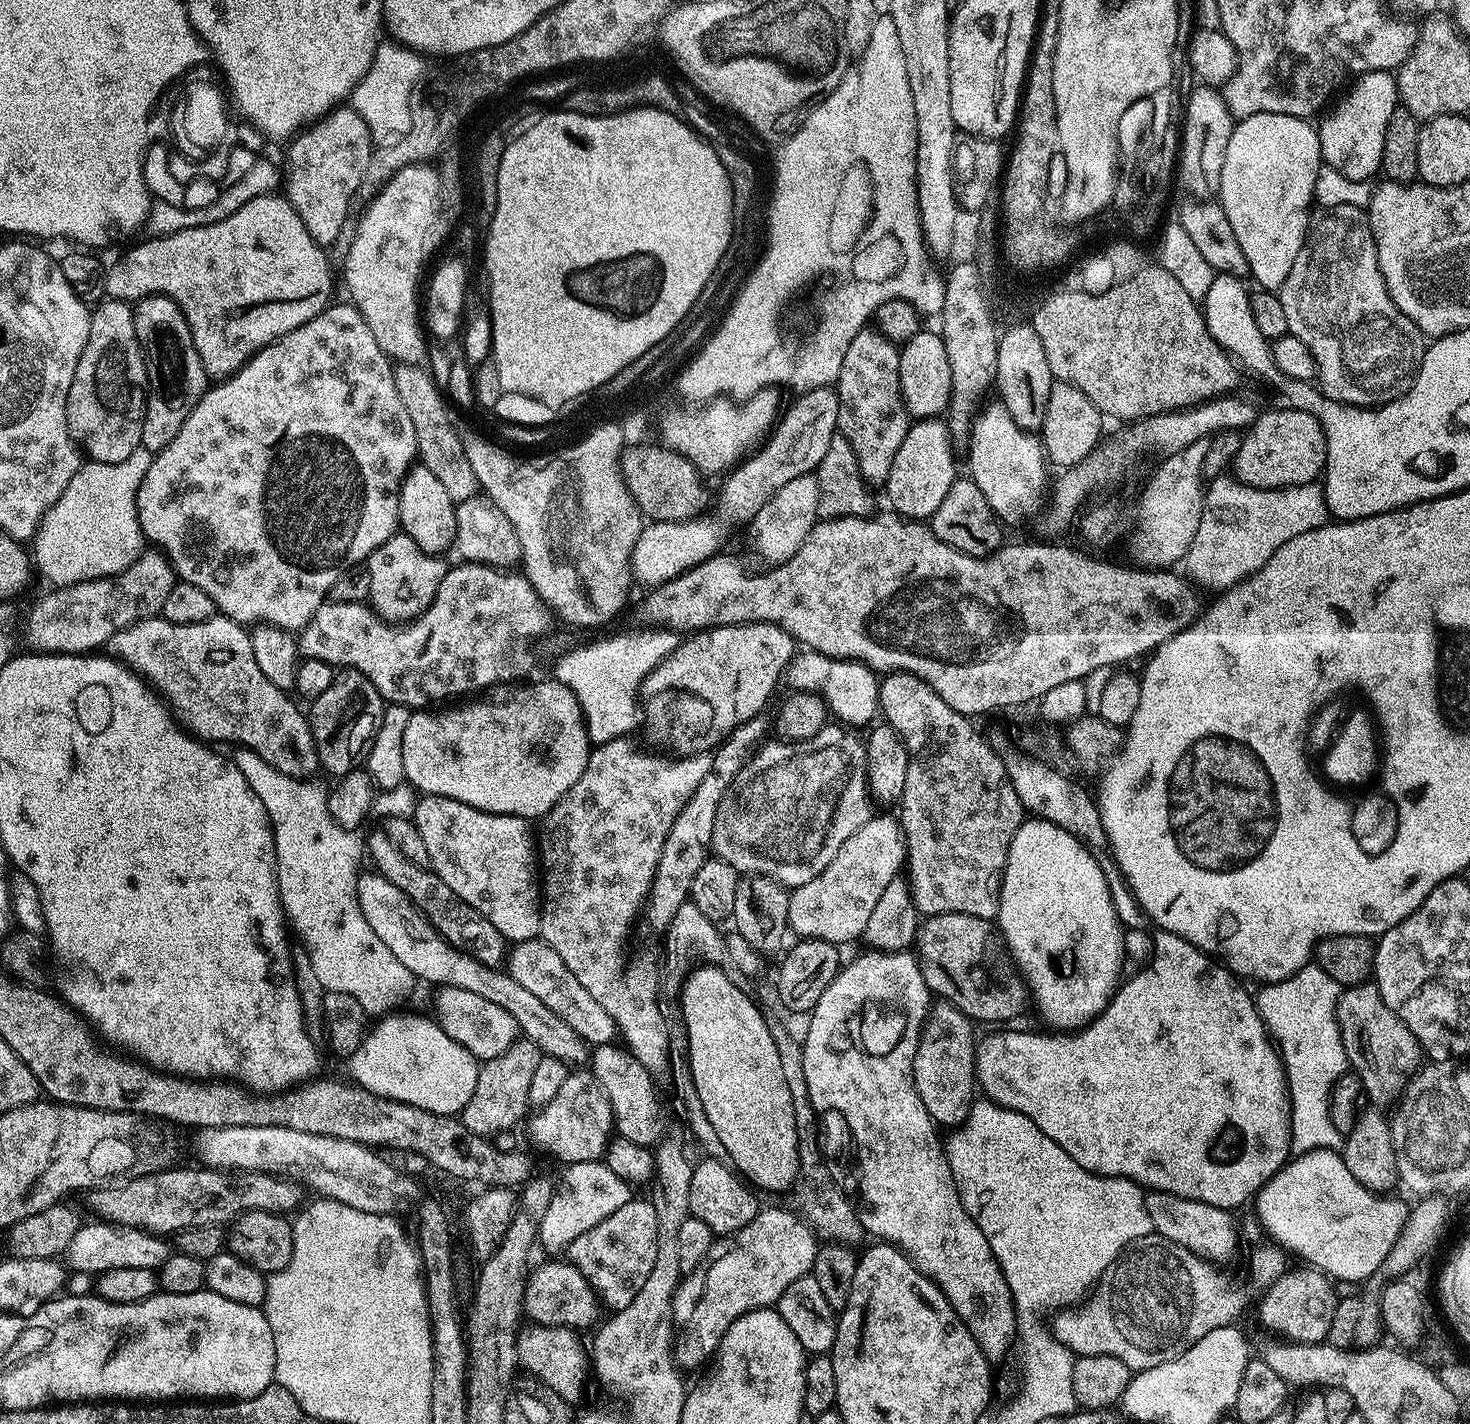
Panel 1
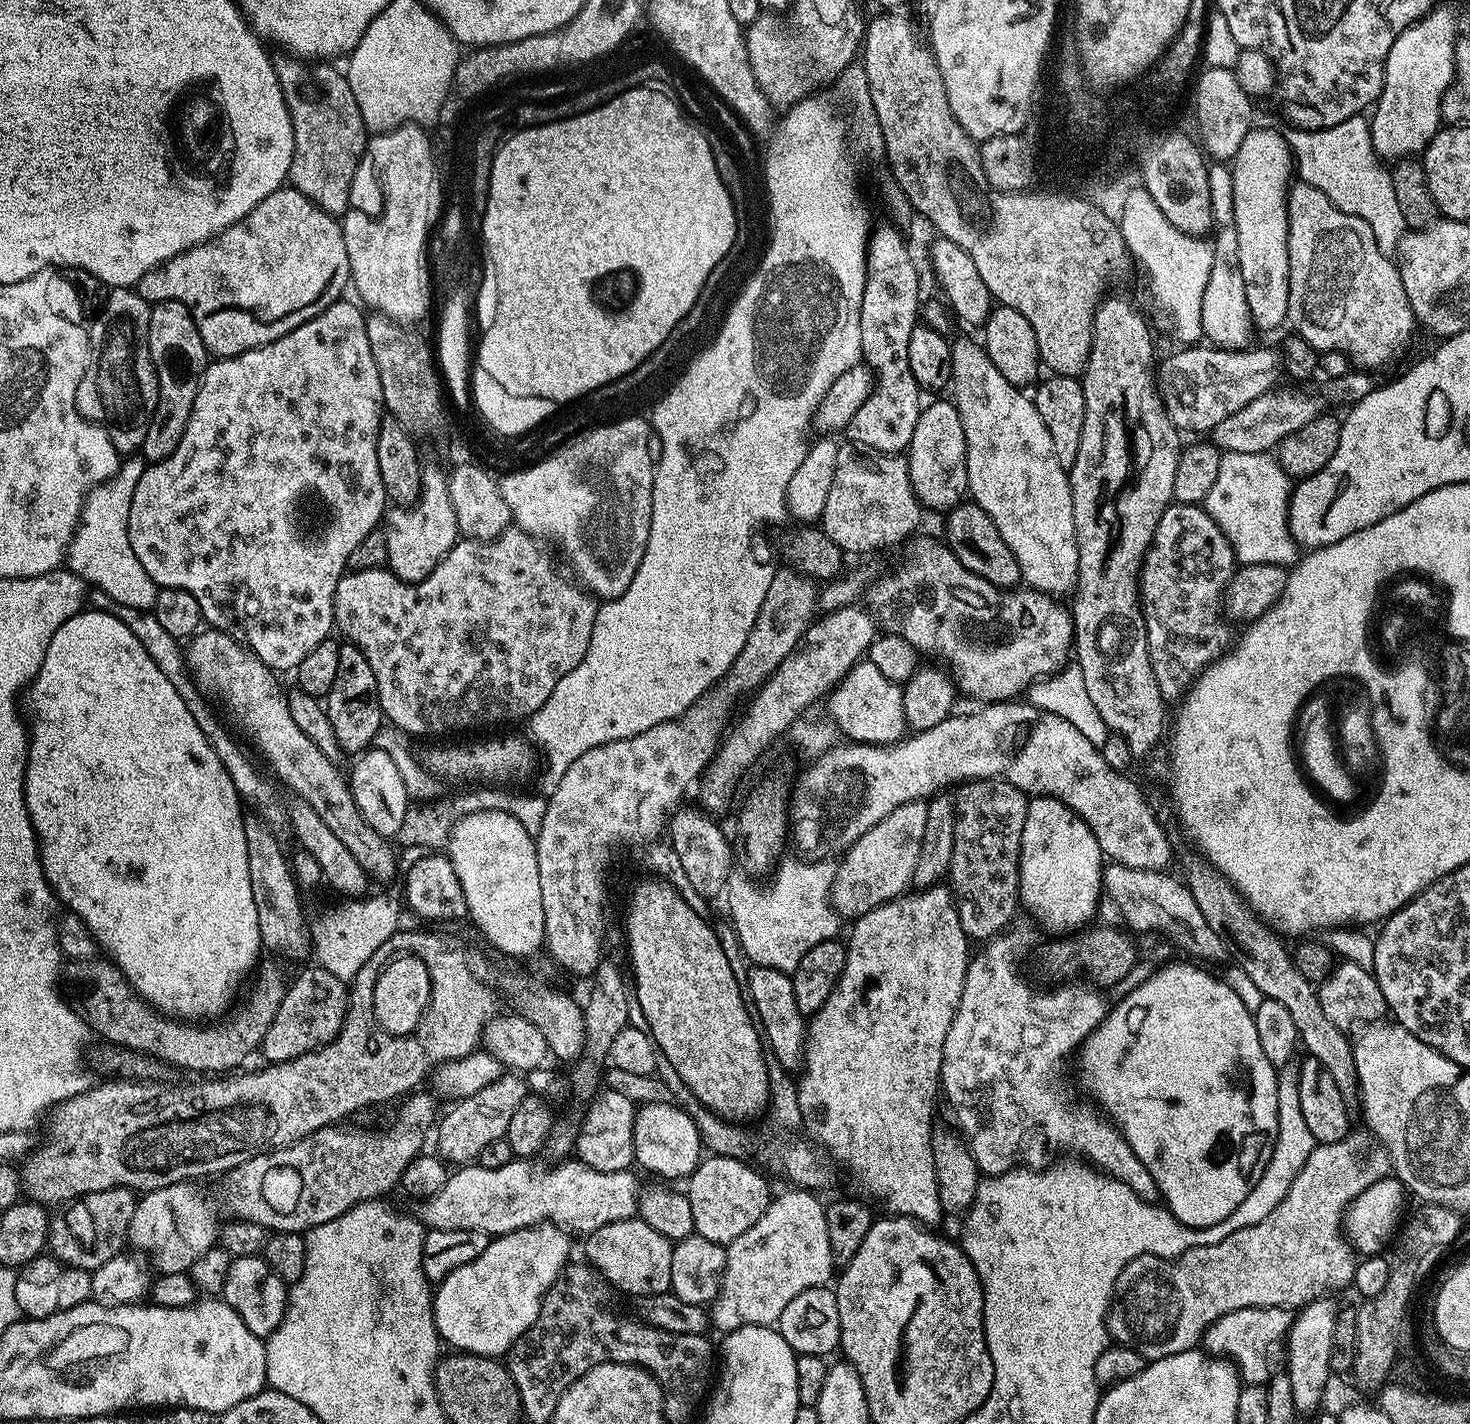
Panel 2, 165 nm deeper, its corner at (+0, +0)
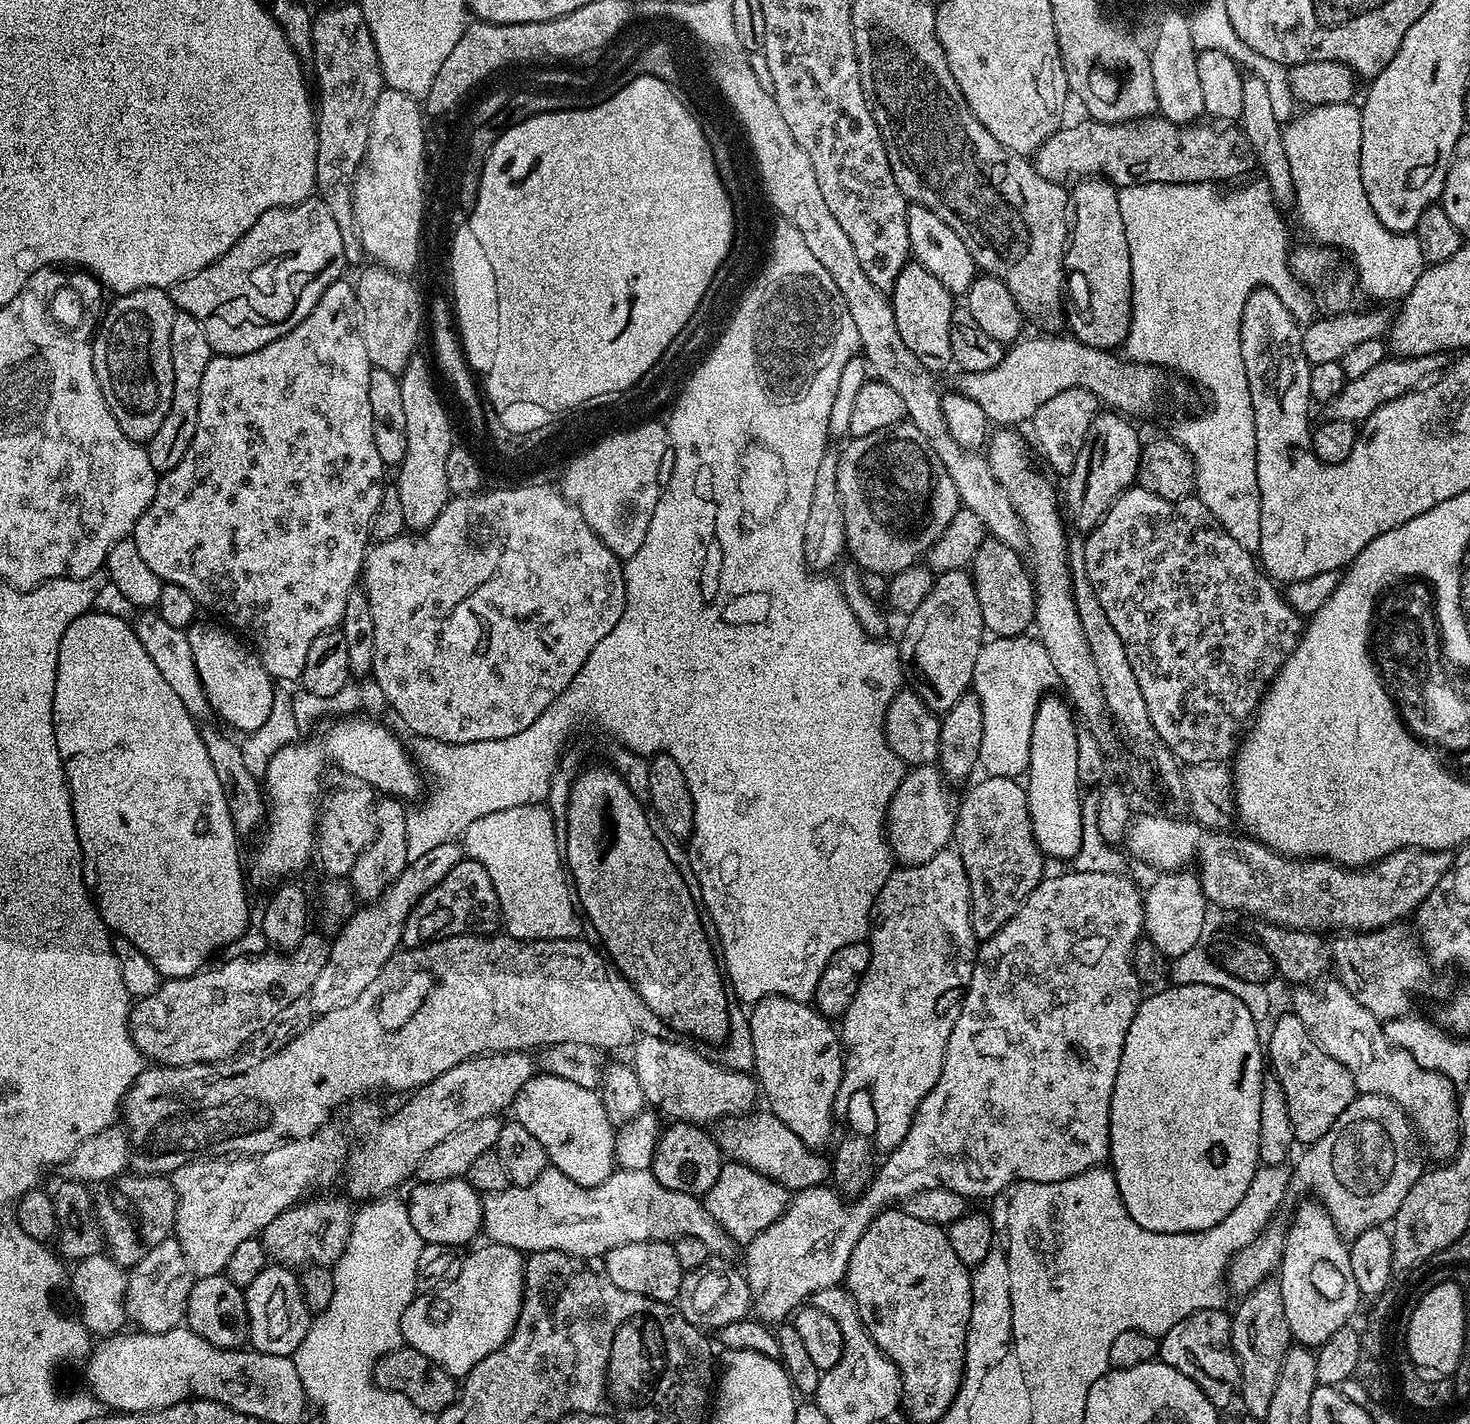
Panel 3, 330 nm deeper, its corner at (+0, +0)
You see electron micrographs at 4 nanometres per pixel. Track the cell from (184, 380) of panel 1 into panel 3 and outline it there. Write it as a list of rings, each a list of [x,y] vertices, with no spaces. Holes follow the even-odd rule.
[[[177,311],[174,323],[170,325],[170,362],[174,362],[174,390],[170,398],[170,410],[166,410],[162,426],[158,426],[156,433],[146,442],[150,466],[154,466],[157,474],[174,470],[174,466],[182,462],[182,454],[190,450],[190,442],[194,442],[194,430],[198,430],[202,374],[206,374],[206,366],[212,361],[213,355],[198,318],[194,318],[189,312]]]

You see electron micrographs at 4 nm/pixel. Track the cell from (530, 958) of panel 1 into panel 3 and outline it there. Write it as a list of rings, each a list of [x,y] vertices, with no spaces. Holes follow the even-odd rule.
[[[643,1035],[635,1041],[631,1049],[630,1067],[636,1071],[645,1101],[665,1117],[672,1116],[668,1118],[673,1121],[701,1126],[707,1125],[707,1120],[716,1122],[721,1118],[743,1116],[753,1111],[755,1104],[752,1103],[756,1096],[758,1100],[757,1081],[747,1071],[736,1071],[720,1062],[715,1064],[710,1057],[703,1056],[691,1046],[696,1047],[676,1038],[663,1040]]]

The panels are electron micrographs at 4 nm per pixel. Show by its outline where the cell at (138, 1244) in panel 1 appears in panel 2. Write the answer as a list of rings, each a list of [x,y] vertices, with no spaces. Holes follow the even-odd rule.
[[[196,1182],[171,1184],[145,1192],[137,1199],[134,1218],[130,1218],[128,1244],[141,1248],[136,1249],[141,1253],[149,1252],[157,1273],[188,1272],[206,1250],[217,1247],[222,1220],[216,1217],[215,1206],[198,1185]]]

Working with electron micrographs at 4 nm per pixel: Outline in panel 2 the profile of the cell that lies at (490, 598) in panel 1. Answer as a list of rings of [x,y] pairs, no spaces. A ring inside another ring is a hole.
[[[509,526],[492,540],[457,539],[456,545],[449,550],[446,558],[442,558],[442,562],[434,566],[432,573],[417,584],[407,584],[405,580],[398,579],[387,567],[357,572],[345,571],[344,577],[334,590],[335,627],[347,643],[356,644],[362,654],[366,654],[366,662],[370,662],[370,670],[374,670],[374,678],[378,682],[380,711],[387,719],[388,716],[392,719],[389,720],[391,727],[415,738],[424,736],[427,732],[432,736],[438,735],[439,732],[464,732],[467,728],[480,728],[483,724],[496,724],[499,720],[504,724],[510,723],[511,720],[527,721],[544,705],[546,698],[550,698],[554,686],[558,686],[561,678],[570,674],[570,670],[574,670],[578,662],[582,662],[586,646],[590,646],[590,634],[594,632],[597,601],[579,583],[573,582],[567,575],[564,577],[556,569],[551,554],[543,546],[545,547],[529,532]]]

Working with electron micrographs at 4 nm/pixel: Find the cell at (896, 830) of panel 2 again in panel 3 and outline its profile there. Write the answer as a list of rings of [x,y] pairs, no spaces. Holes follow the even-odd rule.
[[[935,763],[918,764],[905,771],[888,807],[886,821],[888,844],[901,865],[930,862],[934,854],[945,851],[953,843],[957,809],[944,787],[946,781]]]

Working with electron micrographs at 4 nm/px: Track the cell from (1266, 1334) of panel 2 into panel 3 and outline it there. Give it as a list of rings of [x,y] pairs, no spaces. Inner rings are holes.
[[[1224,1308],[1198,1310],[1170,1326],[1167,1334],[1159,1337],[1158,1356],[1165,1364],[1174,1366],[1174,1370],[1193,1380],[1214,1405],[1223,1406],[1232,1392],[1234,1396],[1234,1390],[1239,1389],[1239,1362],[1232,1350],[1232,1316]]]

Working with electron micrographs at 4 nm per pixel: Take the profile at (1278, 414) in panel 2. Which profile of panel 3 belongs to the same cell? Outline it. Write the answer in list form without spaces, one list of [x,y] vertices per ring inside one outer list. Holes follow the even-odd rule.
[[[1443,355],[1386,358],[1378,362],[1378,366],[1373,366],[1367,374],[1361,374],[1359,378],[1344,383],[1339,394],[1333,400],[1327,401],[1327,419],[1341,420],[1351,424],[1363,422],[1367,416],[1374,414],[1374,410],[1378,410],[1378,406],[1421,387],[1429,378],[1435,377],[1445,367],[1445,364],[1446,360]]]

